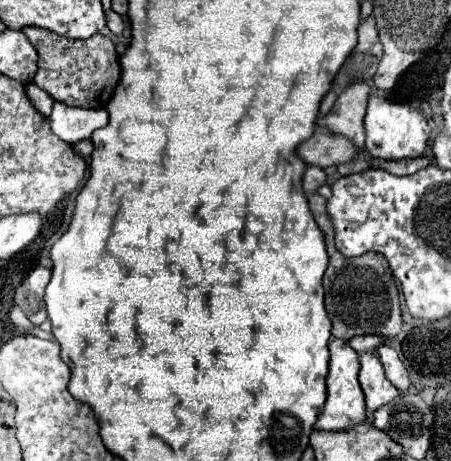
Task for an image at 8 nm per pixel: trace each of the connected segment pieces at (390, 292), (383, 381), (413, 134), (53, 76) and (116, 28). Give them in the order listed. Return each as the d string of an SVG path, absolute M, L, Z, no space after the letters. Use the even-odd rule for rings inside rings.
M320 194L308 196L310 210L320 230L326 234L326 246L330 264L324 274L324 290L326 290L326 310L332 318L332 334L342 340L350 340L360 334L378 334L378 336L396 336L402 328L400 316L400 298L390 266L382 254L364 254L356 258L342 256L334 248L334 226L330 214L326 210L326 198ZM346 302L352 302L352 310L348 310Z
M362 354L360 356L360 386L366 396L366 408L370 412L378 410L380 406L394 400L400 392L398 388L386 378L384 368L376 354Z
M372 94L368 98L364 128L366 128L366 150L376 160L418 158L424 154L428 138L430 138L428 122L410 102L380 98Z
M42 28L22 30L30 44L38 52L38 72L34 84L48 92L54 100L78 106L78 108L104 108L120 80L120 64L114 42L102 34L94 34L86 40L66 40L46 32Z
M106 10L106 24L108 24L110 32L114 32L114 34L120 34L124 30L122 18L116 12L112 12L112 10Z

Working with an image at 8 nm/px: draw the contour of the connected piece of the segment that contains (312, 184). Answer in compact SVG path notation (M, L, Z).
M308 166L302 184L304 184L304 192L306 192L306 194L316 192L320 186L326 184L326 174L324 174L324 170L318 168L318 166Z

